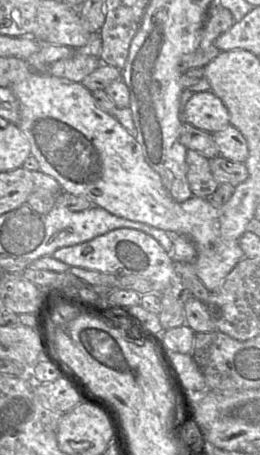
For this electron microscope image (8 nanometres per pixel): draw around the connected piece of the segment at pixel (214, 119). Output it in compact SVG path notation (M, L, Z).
M210 90L192 94L184 107L184 122L215 133L230 125L230 115L224 102Z

